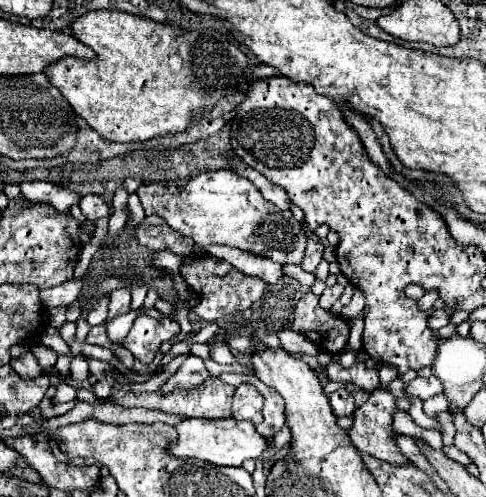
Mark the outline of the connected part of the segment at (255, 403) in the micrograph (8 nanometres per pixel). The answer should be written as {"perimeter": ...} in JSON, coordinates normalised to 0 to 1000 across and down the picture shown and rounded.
{"perimeter":[[[523,775],[486,779],[477,807],[477,835],[481,843],[506,843],[519,847],[523,855],[539,851],[539,795],[523,787]]]}

